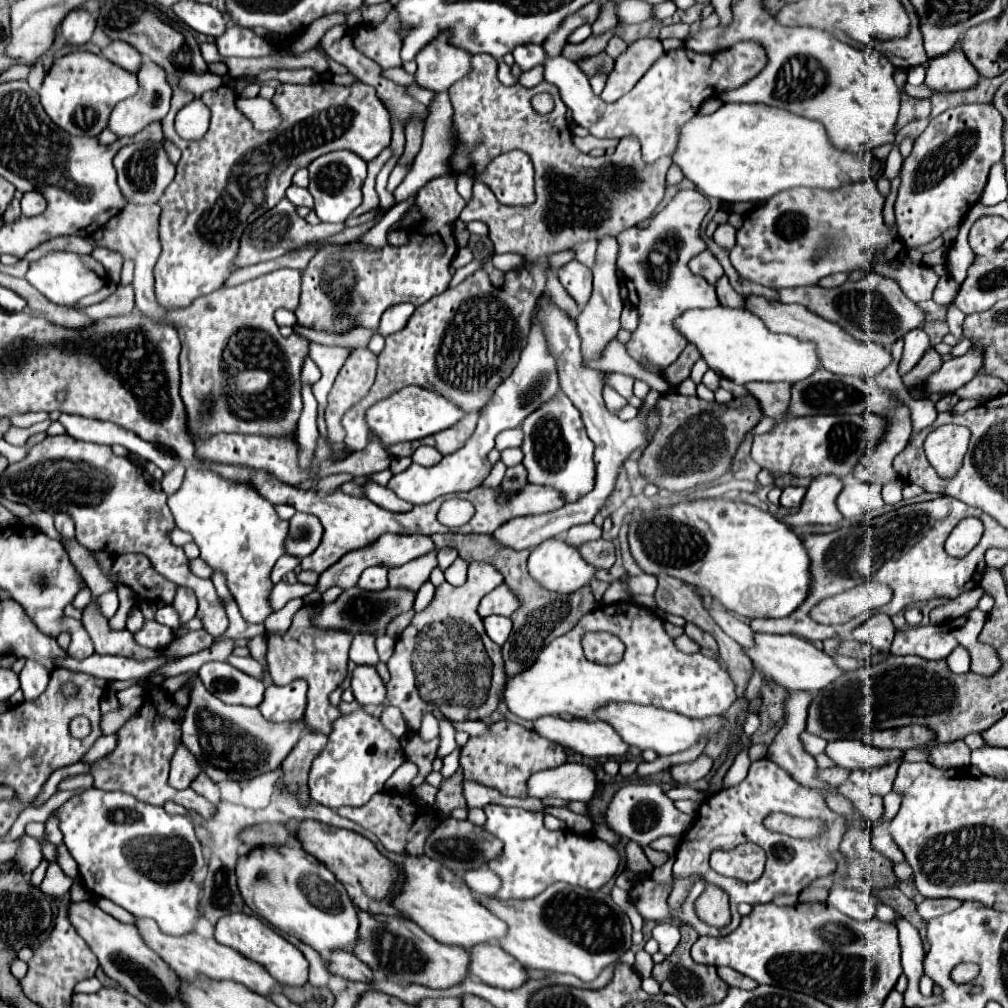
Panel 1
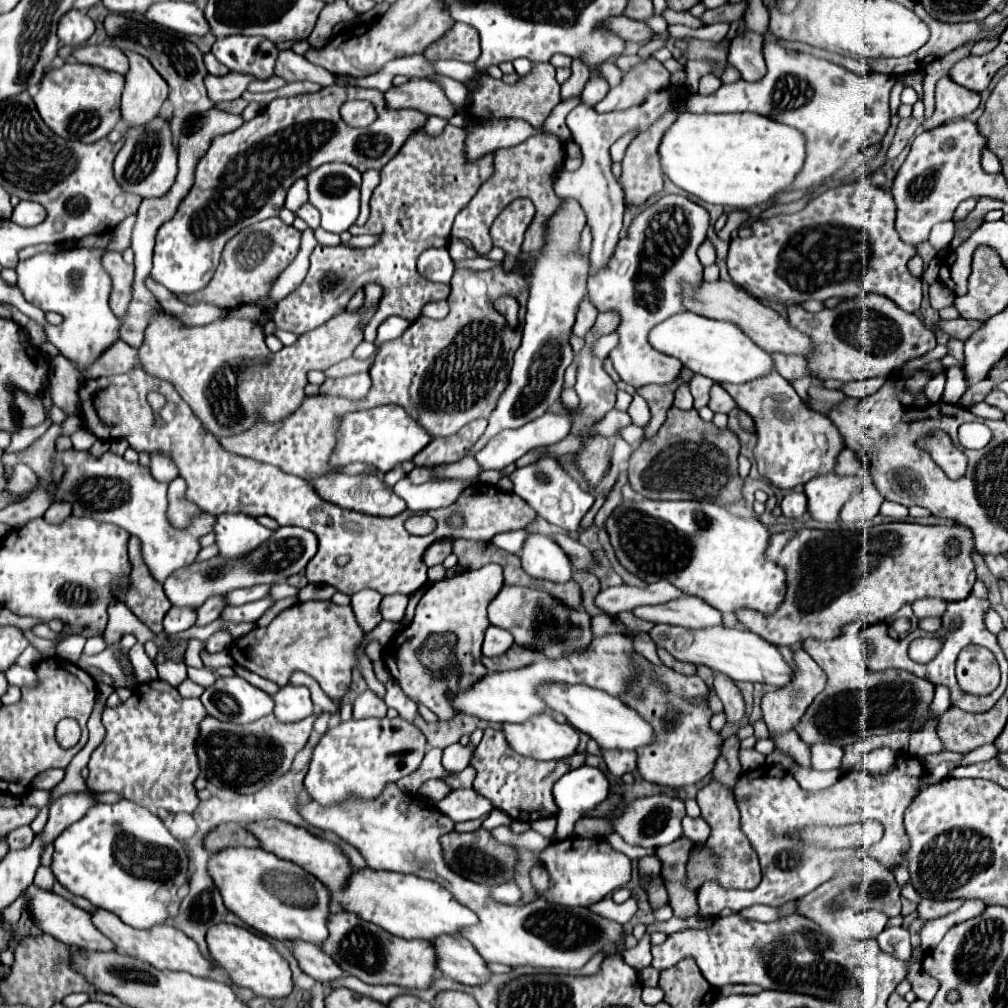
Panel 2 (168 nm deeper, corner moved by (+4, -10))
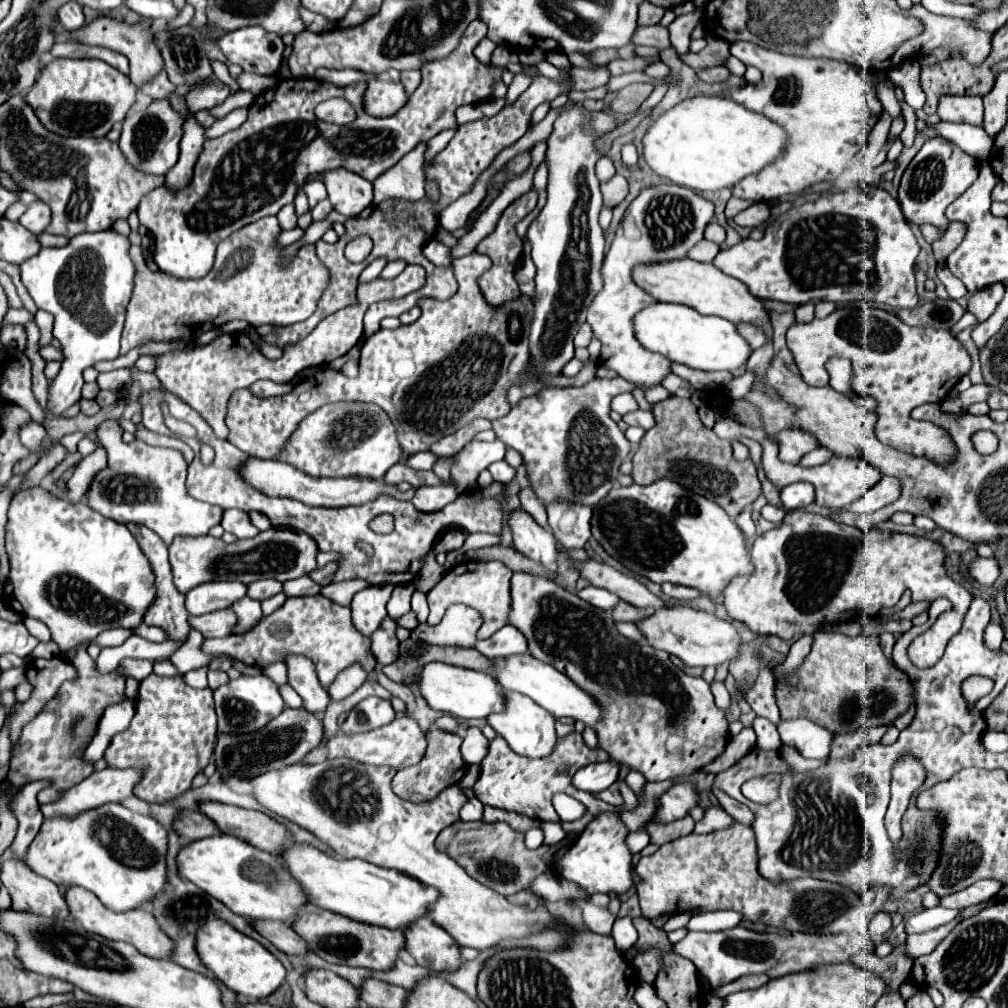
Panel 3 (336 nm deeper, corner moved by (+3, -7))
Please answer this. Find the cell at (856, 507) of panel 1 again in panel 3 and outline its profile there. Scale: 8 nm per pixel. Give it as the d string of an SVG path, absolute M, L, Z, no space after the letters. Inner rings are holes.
M883 477L871 491L867 491L861 499L851 503L847 509L853 513L873 513L877 509L887 507L889 503L897 501L901 493L901 485L895 477Z

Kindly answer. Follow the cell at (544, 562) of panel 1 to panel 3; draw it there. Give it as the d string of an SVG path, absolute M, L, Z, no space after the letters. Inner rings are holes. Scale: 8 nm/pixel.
M515 509L507 521L513 535L513 547L519 553L531 557L541 565L549 565L557 561L557 541L553 533L537 525L527 511Z

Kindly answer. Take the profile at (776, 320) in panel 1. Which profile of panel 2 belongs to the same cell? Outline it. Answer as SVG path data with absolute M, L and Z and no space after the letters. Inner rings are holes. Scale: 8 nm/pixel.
M718 280L718 282L712 282L712 284L704 282L700 288L686 288L684 306L690 308L692 312L700 314L700 316L714 318L714 320L728 320L728 322L740 326L742 332L748 338L752 338L766 352L800 354L800 356L808 358L812 354L812 350L814 350L814 344L810 342L810 338L806 334L802 334L798 328L794 328L792 324L788 324L788 320L782 318L770 306L764 306L760 300L752 298L742 288L736 288L732 282Z

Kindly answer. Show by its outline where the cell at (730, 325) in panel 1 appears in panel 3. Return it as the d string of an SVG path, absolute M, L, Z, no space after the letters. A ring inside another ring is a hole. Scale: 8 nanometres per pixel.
M655 303L635 315L635 339L649 351L661 353L673 363L683 363L701 371L733 371L751 355L749 343L737 333L735 325L721 317L701 315L687 305Z

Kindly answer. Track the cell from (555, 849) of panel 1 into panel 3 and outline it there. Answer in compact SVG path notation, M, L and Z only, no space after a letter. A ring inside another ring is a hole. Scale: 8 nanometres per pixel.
M617 811L599 813L583 835L573 843L573 847L559 859L557 873L579 887L583 887L589 895L593 893L625 893L633 885L637 885L639 877L633 869L633 855L625 843L629 829L621 821L621 815Z

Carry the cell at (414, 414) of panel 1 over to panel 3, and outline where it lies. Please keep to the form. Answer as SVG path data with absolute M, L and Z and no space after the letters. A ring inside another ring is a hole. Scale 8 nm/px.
M329 403L319 407L315 413L307 415L299 429L291 435L291 441L287 441L287 449L279 453L279 461L287 461L289 465L295 465L295 469L303 469L303 473L311 477L375 477L381 479L387 469L401 461L401 447L397 443L395 427L391 425L391 419L387 413L383 413L377 405L367 403Z

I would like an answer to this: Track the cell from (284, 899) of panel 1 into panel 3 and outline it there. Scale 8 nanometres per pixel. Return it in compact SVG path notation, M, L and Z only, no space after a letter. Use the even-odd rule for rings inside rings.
M223 833L183 845L177 855L177 871L179 877L191 881L207 895L215 897L233 913L251 919L293 923L297 909L309 903L299 883L283 869L273 853L261 851L241 839Z

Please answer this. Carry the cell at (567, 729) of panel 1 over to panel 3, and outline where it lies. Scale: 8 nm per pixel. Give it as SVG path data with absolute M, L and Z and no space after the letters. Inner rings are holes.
M507 691L507 709L503 709L503 713L493 713L491 717L487 717L487 723L497 731L497 735L501 735L515 753L519 755L527 755L527 757L545 757L551 753L555 741L557 741L557 733L555 733L555 717L551 713L547 713L545 709L541 709L535 701L531 701L529 697L521 695L521 693L513 693Z

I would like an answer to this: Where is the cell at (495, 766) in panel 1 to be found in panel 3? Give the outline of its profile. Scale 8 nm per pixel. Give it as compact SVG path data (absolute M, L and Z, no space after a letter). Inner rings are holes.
M573 731L573 733L565 735L565 737L559 737L559 741L555 743L553 753L549 753L547 757L541 757L541 759L529 759L529 757L513 753L513 749L507 745L507 741L503 741L503 737L497 735L491 741L489 755L481 763L481 775L479 775L473 791L477 793L477 799L483 805L491 805L491 807L499 807L499 809L505 809L505 811L523 813L527 817L541 819L541 821L555 821L555 823L561 823L565 833L579 833L581 835L585 825L595 815L599 815L601 811L613 811L613 809L631 811L631 809L635 809L639 805L639 801L637 801L633 791L621 791L623 805L621 807L613 807L613 805L597 799L595 795L591 797L591 793L585 793L585 791L579 791L579 789L573 787L573 783L571 783L571 775L573 773L577 773L581 767L585 767L589 763L607 761L607 759L609 759L609 755L603 749L587 747L583 737L581 737L581 733L577 733L577 731ZM555 793L567 793L567 795L575 797L577 801L581 801L585 805L585 809L587 809L585 815L581 819L577 819L577 821L571 821L571 823L561 821L559 815L555 813L553 805L551 805L551 797Z

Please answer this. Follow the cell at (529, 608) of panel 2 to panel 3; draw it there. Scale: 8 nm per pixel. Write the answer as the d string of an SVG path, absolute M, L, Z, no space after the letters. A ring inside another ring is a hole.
M513 573L511 601L509 621L527 637L529 653L553 665L557 671L575 681L575 685L583 687L585 693L591 693L599 705L603 705L605 717L593 729L597 733L599 747L607 751L613 761L643 773L647 781L665 781L671 777L689 777L725 751L725 745L729 743L727 719L715 705L713 693L705 679L691 677L677 669L665 651L653 649L643 641L623 637L607 611L595 609L593 605L587 607L587 601L579 599L573 591L559 587L547 577Z

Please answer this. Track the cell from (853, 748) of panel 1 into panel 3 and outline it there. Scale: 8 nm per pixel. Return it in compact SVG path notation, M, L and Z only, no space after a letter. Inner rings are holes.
M809 719L779 721L777 731L781 741L789 747L795 747L805 759L823 759L829 755L833 733Z

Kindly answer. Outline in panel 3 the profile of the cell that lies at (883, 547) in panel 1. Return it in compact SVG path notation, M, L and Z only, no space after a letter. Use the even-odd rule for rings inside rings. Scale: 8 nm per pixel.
M787 511L777 529L771 529L753 541L749 557L753 561L753 573L749 577L735 577L735 581L727 585L725 609L731 619L747 623L755 635L779 635L781 639L791 639L795 633L813 633L815 625L851 621L859 613L875 617L881 609L895 605L905 589L911 589L913 603L945 597L959 613L965 613L971 603L969 591L947 577L943 567L945 551L941 545L925 537L887 533L881 529L863 533L857 527L847 527L807 511Z

